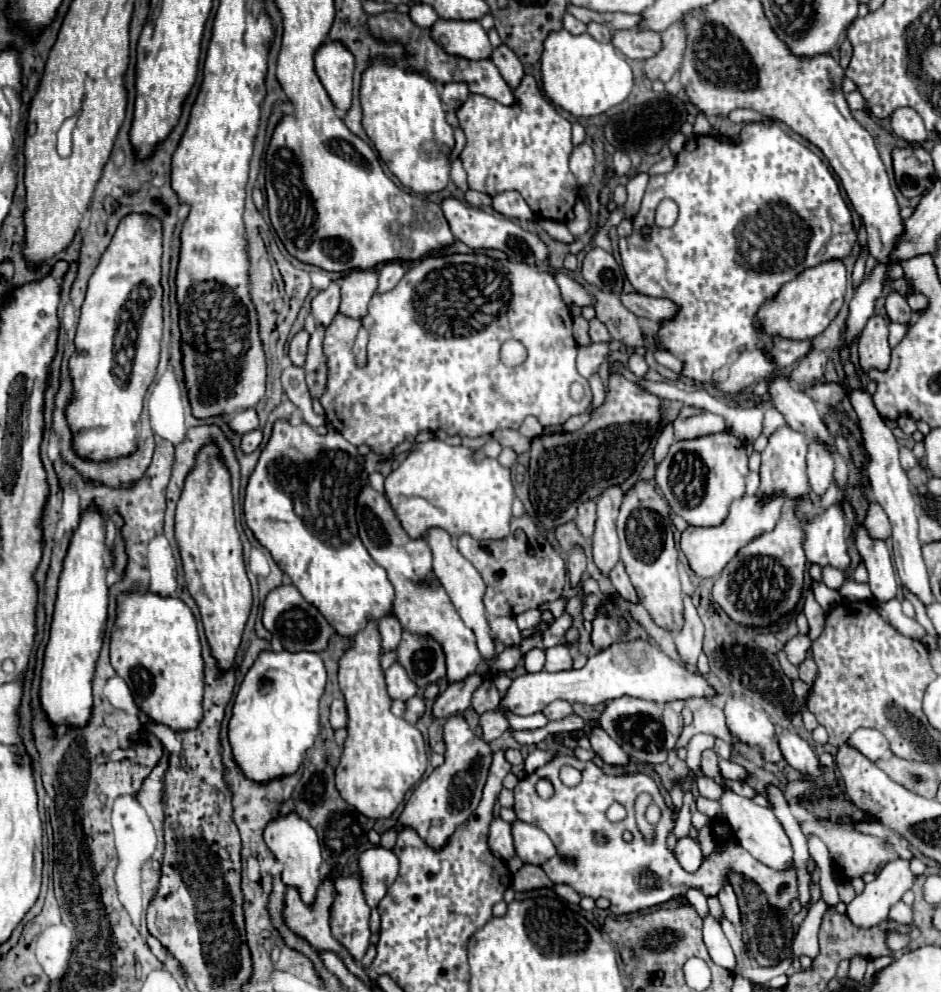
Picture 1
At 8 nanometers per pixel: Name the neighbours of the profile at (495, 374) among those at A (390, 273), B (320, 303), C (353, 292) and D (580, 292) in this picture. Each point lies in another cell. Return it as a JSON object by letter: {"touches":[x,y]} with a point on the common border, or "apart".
{"A":{"touches":[395,285]},"B":{"touches":[332,320]},"C":{"touches":[358,318]},"D":{"touches":[557,286]}}

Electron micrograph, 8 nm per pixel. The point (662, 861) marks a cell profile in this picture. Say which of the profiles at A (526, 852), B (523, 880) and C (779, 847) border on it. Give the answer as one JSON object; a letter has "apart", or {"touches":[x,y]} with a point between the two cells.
{"A":{"touches":[545,834]},"B":{"touches":[547,875]},"C":{"touches":[751,854]}}

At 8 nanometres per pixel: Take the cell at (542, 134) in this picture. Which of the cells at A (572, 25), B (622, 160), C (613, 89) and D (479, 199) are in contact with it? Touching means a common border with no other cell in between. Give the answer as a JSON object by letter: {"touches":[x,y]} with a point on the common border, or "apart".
{"A":"apart","B":"apart","C":{"touches":[546,97]},"D":{"touches":[482,192]}}

